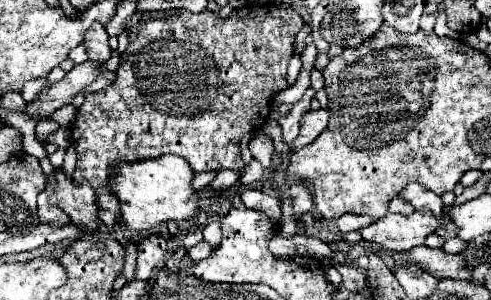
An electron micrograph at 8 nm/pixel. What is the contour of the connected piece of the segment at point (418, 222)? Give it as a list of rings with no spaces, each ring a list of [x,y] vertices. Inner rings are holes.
[[[414,211],[412,215],[392,215],[388,213],[386,217],[374,221],[372,225],[360,229],[362,239],[374,241],[386,249],[396,249],[396,251],[408,251],[416,245],[422,245],[424,239],[436,231],[440,223],[436,217],[428,211]]]

